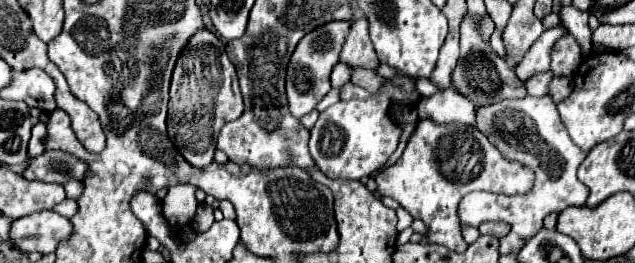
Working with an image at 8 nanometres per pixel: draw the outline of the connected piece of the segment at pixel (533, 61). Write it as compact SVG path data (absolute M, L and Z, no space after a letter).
M546 29L540 35L540 39L536 39L536 43L526 51L522 61L514 69L516 77L522 83L526 83L532 75L548 71L548 67L550 67L550 47L562 35L564 35L564 29Z

